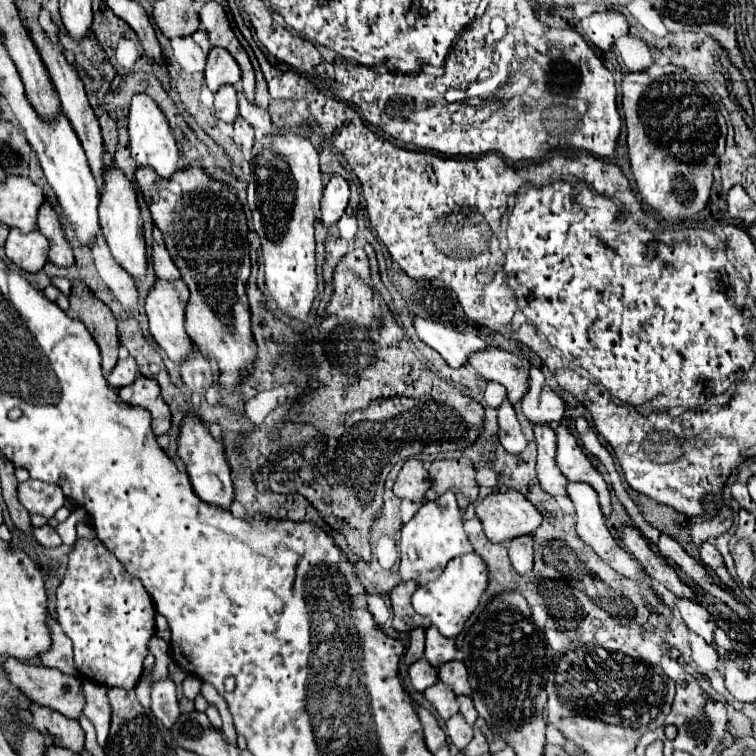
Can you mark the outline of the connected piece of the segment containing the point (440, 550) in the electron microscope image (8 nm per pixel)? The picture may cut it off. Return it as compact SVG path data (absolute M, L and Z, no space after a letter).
M447 491L439 499L425 501L421 505L415 517L403 525L399 549L401 549L401 565L399 565L401 579L403 581L413 579L419 585L437 579L453 557L473 551L473 545L467 539L467 533L463 531L463 513L455 501L453 491Z

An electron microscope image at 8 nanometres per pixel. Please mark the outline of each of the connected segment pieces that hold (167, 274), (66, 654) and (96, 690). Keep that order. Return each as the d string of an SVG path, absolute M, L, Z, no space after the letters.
M153 229L151 261L153 261L153 269L155 269L157 277L161 277L161 279L179 279L179 271L177 271L175 263L169 259L169 253L165 251L161 233L157 229Z
M49 617L49 629L51 629L51 637L53 637L53 645L51 649L41 655L41 663L45 667L55 667L63 673L69 673L69 675L79 675L75 663L73 663L73 645L71 645L71 639L63 633L63 629L59 627L59 623L55 619Z
M85 681L85 697L87 697L87 705L83 715L95 725L97 731L97 741L103 747L107 741L107 733L109 733L109 723L111 723L111 705L109 705L109 697L107 697L107 687L95 681Z

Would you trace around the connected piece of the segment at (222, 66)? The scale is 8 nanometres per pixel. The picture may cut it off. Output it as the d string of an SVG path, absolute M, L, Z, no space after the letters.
M213 47L207 57L207 67L205 67L205 81L207 87L215 93L221 85L227 83L237 83L241 79L241 69L233 55L221 47Z

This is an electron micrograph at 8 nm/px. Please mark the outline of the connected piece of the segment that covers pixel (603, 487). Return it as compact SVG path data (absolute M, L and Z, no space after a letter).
M559 425L555 429L555 433L557 433L557 465L561 467L563 475L569 481L589 483L599 495L603 515L609 519L609 515L611 515L611 495L609 495L607 483L603 481L601 473L591 465L591 461L579 449L575 437L563 425Z

